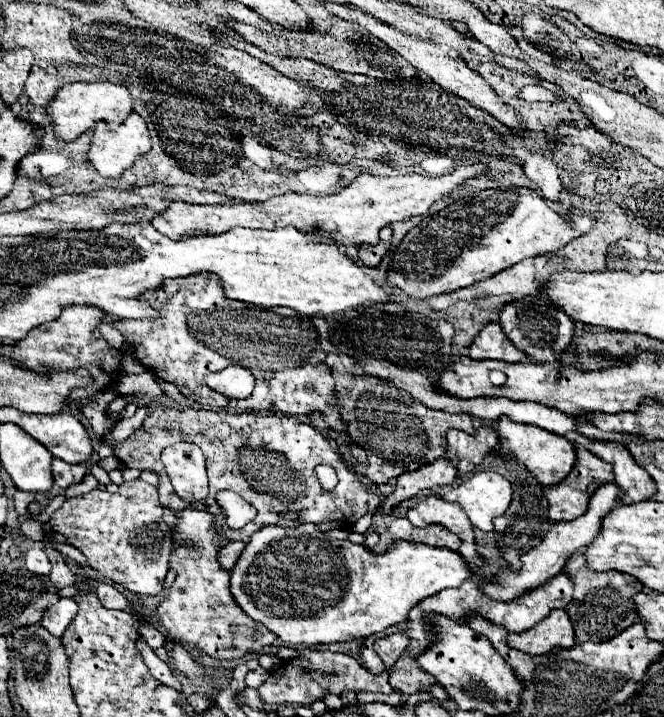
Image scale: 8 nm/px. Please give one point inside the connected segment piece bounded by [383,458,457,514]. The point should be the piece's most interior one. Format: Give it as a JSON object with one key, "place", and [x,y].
{"place":[441,473]}

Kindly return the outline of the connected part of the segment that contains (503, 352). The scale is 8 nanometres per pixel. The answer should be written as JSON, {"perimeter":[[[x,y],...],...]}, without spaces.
{"perimeter":[[[487,324],[475,336],[471,344],[469,358],[473,360],[503,360],[503,362],[525,362],[529,360],[521,350],[517,350],[509,338],[505,338],[499,324]]]}

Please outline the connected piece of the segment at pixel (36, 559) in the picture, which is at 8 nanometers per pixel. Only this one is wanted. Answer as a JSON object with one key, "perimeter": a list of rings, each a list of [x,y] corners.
{"perimeter":[[[41,548],[29,550],[25,554],[25,568],[37,576],[49,576],[51,574],[51,562],[49,562],[45,550],[41,550]]]}

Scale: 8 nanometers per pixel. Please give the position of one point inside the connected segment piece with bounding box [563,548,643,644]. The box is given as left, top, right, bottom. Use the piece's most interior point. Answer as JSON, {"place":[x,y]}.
{"place":[602,606]}

